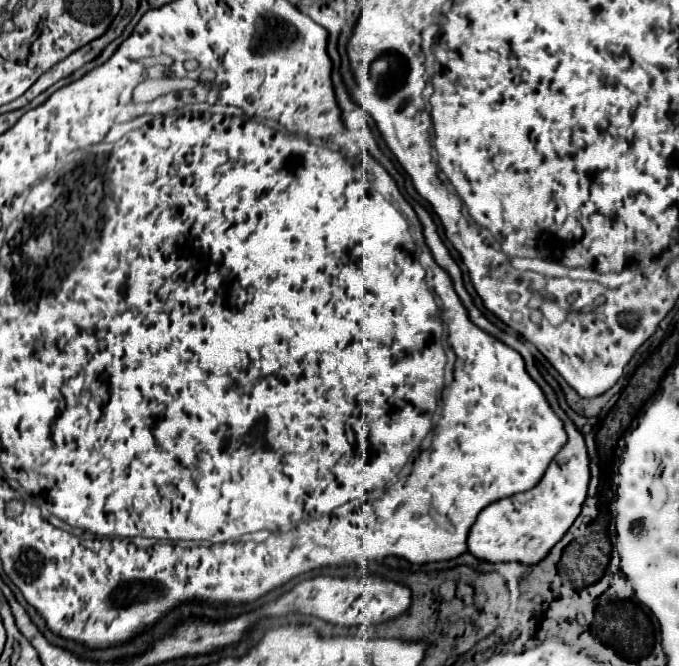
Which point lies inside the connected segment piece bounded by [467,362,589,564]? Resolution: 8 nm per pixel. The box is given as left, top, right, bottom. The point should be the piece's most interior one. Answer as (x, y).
(524, 527)

